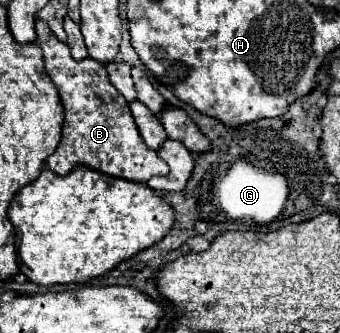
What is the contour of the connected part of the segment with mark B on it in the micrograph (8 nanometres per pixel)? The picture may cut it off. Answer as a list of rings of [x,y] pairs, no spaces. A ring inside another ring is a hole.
[[[37,20],[37,44],[43,50],[45,70],[57,86],[61,104],[65,108],[63,138],[55,154],[49,156],[47,166],[59,176],[69,174],[75,166],[87,166],[101,174],[131,182],[147,182],[151,176],[165,176],[169,166],[155,150],[145,146],[129,112],[129,104],[109,82],[105,66],[93,58],[85,58],[81,62],[73,60],[69,46],[59,42],[47,22],[41,20]]]

